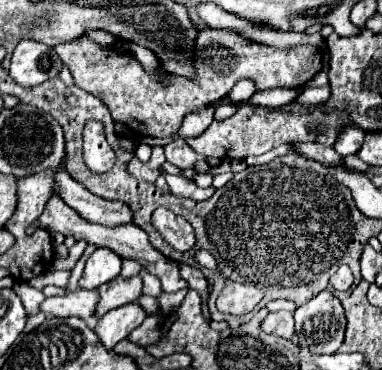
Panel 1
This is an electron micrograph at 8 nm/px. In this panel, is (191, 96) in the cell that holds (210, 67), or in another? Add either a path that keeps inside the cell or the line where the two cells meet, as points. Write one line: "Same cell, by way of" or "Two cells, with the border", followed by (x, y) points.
Same cell, by way of (201, 92), (191, 95)

